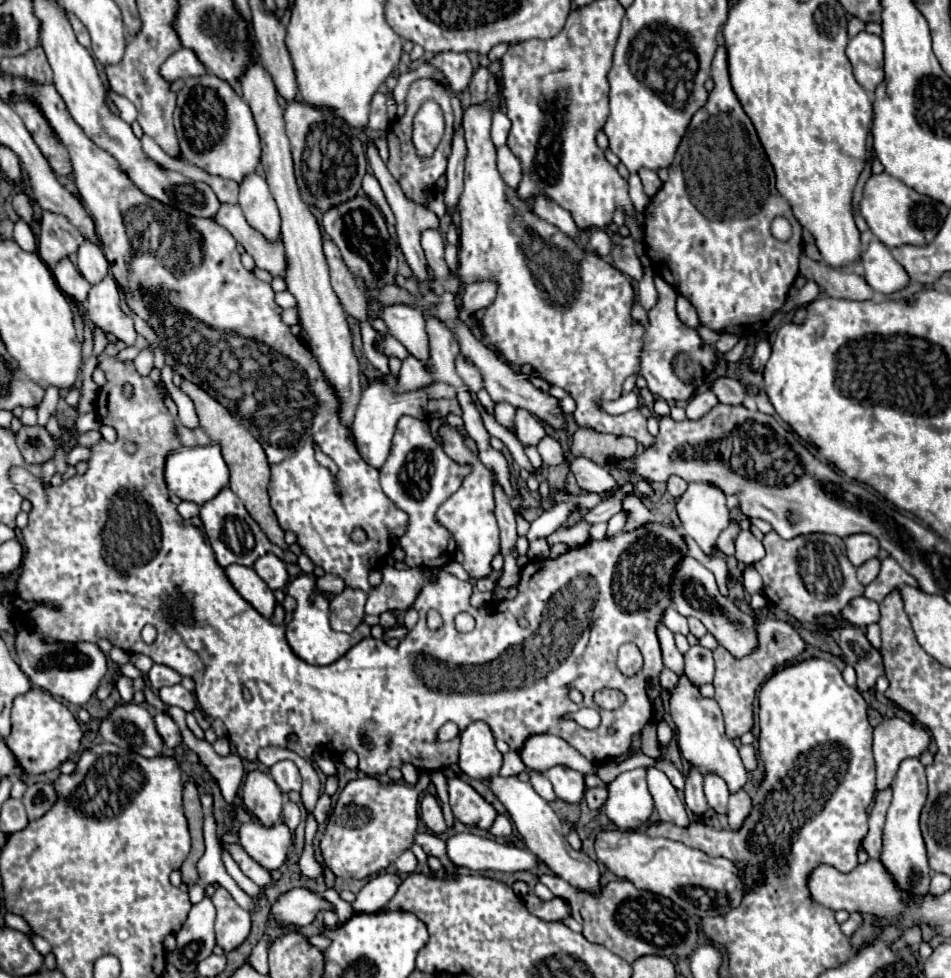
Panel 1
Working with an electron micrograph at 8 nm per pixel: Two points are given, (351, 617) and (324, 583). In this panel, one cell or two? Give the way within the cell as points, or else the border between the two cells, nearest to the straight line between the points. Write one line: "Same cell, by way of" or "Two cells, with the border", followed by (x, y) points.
Two cells, with the border (330, 597), (334, 597), (338, 594), (341, 594), (347, 587)

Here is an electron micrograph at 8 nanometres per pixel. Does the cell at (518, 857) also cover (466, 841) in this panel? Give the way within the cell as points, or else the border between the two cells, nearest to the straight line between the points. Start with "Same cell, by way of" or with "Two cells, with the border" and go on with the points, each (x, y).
Same cell, by way of (493, 848)

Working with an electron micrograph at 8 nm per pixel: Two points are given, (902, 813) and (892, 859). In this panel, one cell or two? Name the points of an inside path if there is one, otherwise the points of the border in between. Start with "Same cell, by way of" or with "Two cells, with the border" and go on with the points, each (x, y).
Same cell, by way of (894, 836)

